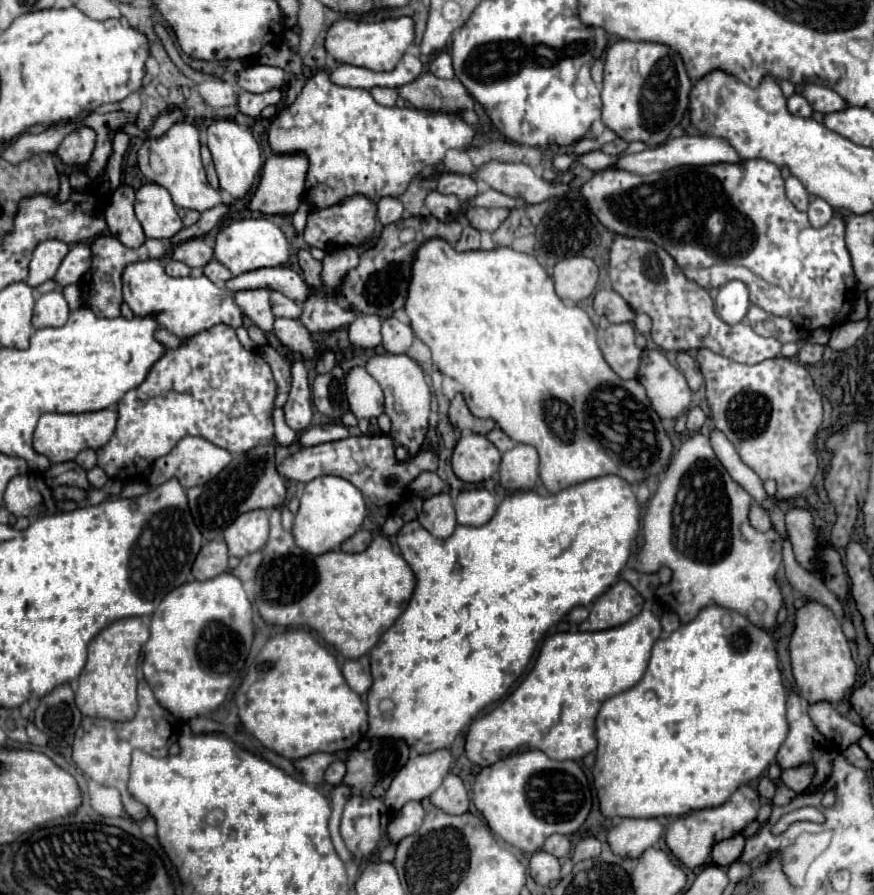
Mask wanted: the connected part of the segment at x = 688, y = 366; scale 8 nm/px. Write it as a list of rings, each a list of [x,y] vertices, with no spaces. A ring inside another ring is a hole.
[[[680,351],[678,357],[676,357],[676,367],[684,373],[688,385],[692,391],[698,391],[702,385],[704,385],[704,377],[700,373],[700,367],[696,363],[694,357],[690,357],[686,351]]]

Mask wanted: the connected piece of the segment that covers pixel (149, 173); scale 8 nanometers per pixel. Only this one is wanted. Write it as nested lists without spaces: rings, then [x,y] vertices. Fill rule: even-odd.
[[[174,123],[162,137],[156,137],[156,139],[146,139],[142,143],[142,147],[138,149],[138,167],[142,171],[142,175],[148,179],[148,181],[154,181],[158,185],[162,185],[170,195],[172,195],[172,201],[176,207],[186,207],[186,209],[196,209],[196,211],[206,211],[206,209],[212,209],[214,205],[222,203],[220,199],[220,193],[216,189],[210,187],[208,179],[206,179],[206,173],[204,173],[204,165],[200,161],[200,133],[198,129],[192,125],[192,123]]]

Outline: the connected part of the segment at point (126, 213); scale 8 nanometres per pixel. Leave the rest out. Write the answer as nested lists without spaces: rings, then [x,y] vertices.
[[[120,185],[108,207],[106,207],[106,223],[114,237],[118,237],[126,247],[140,247],[146,241],[140,221],[134,215],[134,189],[130,185]]]

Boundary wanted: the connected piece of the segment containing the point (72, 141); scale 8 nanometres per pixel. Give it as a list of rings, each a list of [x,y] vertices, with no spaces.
[[[84,127],[84,129],[76,129],[72,133],[68,133],[68,137],[64,137],[64,141],[58,147],[58,157],[66,163],[66,165],[86,165],[92,149],[96,145],[96,133],[92,133],[92,129]]]

